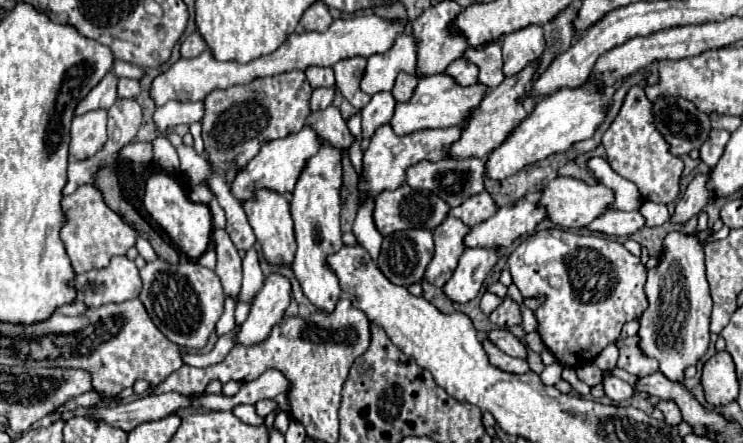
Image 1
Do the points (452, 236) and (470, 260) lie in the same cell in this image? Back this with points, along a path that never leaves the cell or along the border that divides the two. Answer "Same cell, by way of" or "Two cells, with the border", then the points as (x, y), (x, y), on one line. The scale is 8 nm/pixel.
Two cells, with the border (442, 288), (449, 281), (451, 275), (453, 275), (453, 271), (457, 268), (459, 259), (466, 248)

